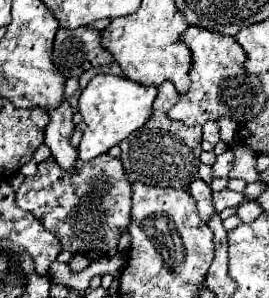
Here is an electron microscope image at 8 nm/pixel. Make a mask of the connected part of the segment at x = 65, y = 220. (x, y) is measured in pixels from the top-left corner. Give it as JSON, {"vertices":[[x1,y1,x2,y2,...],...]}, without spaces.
{"vertices":[[104,154,104,158,92,162,78,160,76,174,60,170,56,160,48,158,38,164,36,176,30,176,20,184,16,204,32,212,46,230,56,234,60,242,64,242,64,250,102,258,110,248,118,246,120,232,130,224,130,198,132,188,122,162]]}

